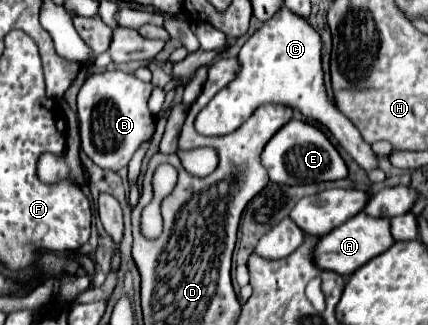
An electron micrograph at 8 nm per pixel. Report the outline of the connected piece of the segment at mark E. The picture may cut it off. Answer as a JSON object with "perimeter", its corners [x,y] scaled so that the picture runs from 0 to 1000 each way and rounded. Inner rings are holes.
{"perimeter":[[[687,363],[631,425],[631,437],[612,468],[612,505],[626,523],[636,560],[659,560],[678,572],[771,560],[771,554],[794,554],[813,542],[808,498],[799,492],[780,443],[766,431],[766,418],[743,388],[715,369],[687,369]]]}

